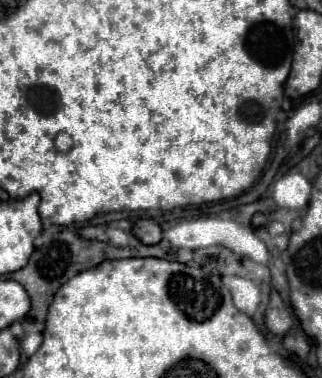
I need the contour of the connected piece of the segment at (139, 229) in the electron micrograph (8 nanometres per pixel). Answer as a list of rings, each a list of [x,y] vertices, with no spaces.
[[[150,218],[138,220],[138,222],[134,224],[134,228],[132,228],[132,234],[134,234],[140,242],[144,242],[144,244],[158,244],[158,242],[162,240],[162,230],[160,230],[160,226],[158,226],[154,220],[150,220]]]

